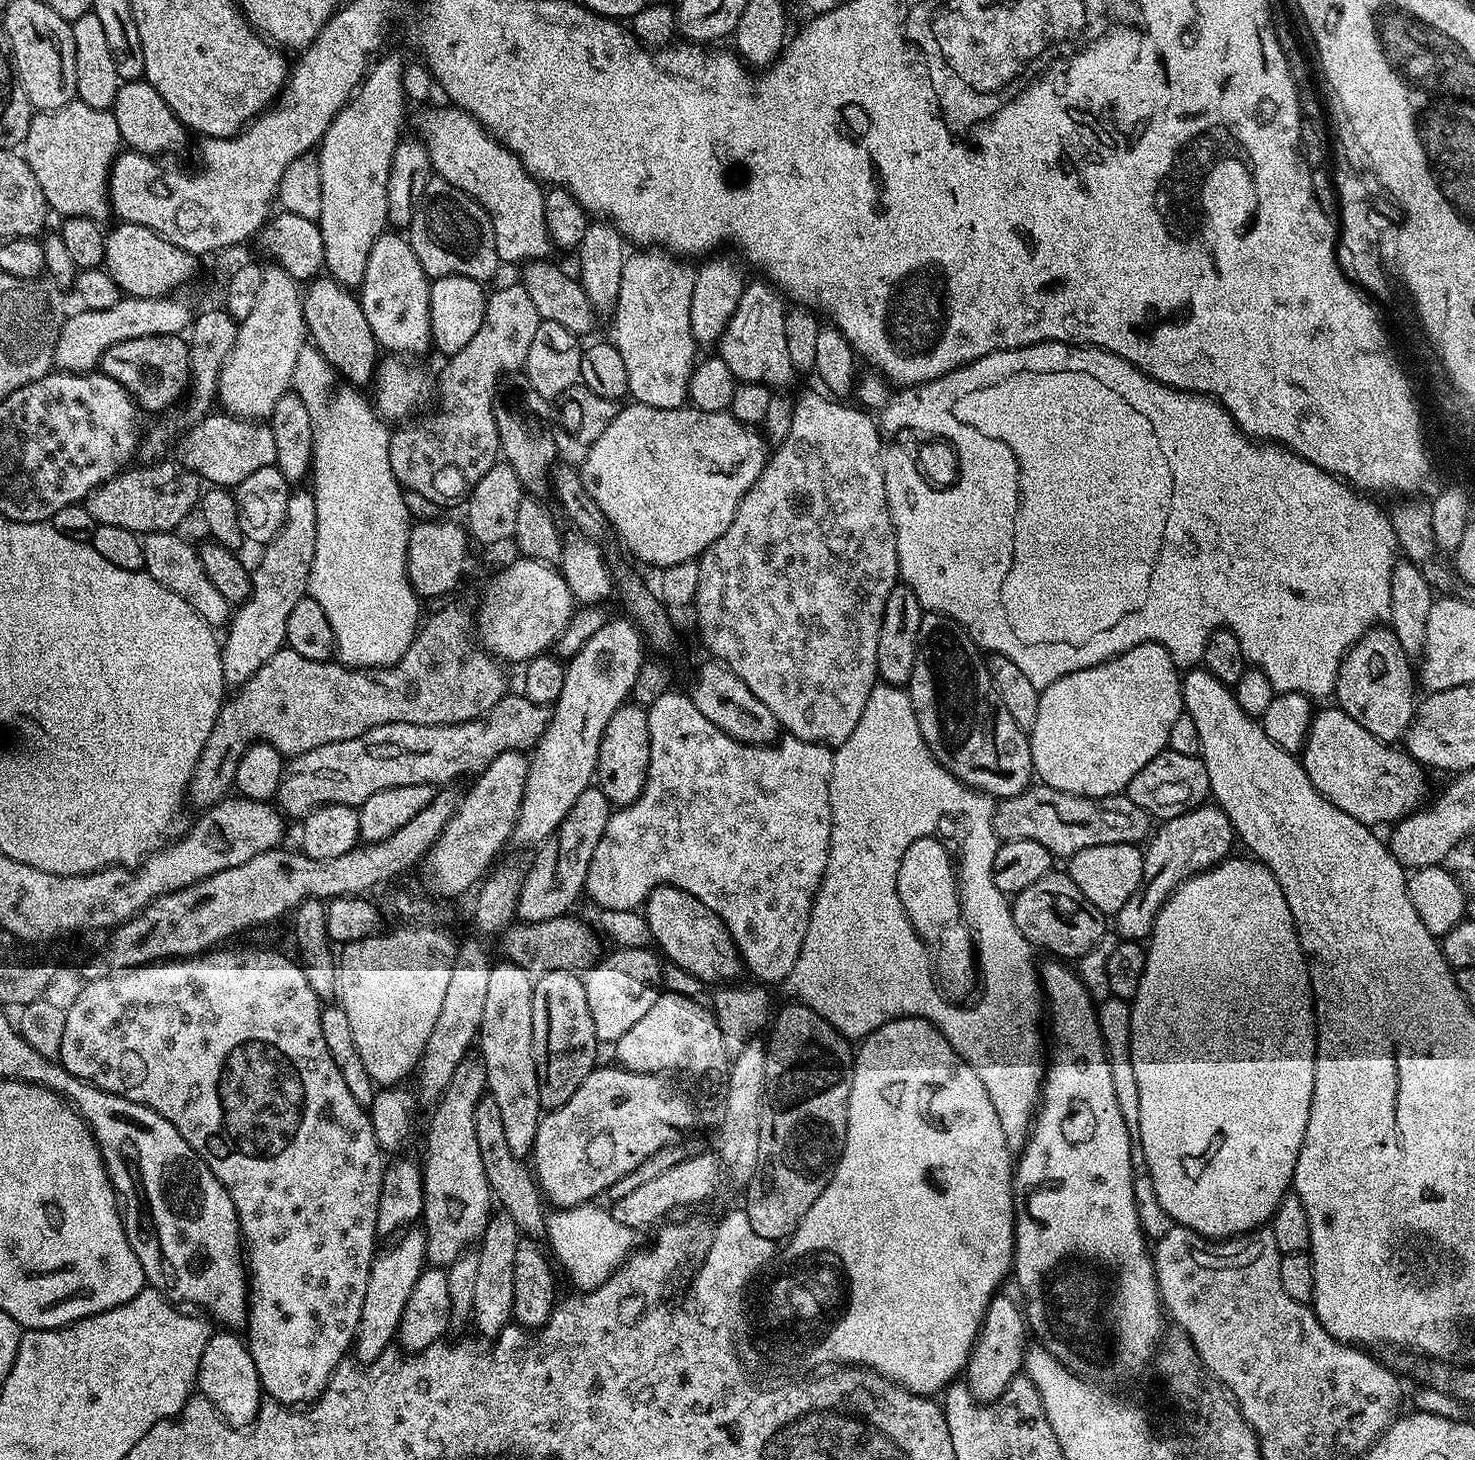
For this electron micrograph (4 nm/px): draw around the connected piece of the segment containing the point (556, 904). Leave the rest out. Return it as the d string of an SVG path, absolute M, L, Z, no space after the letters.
M590 786L578 794L578 802L574 802L570 814L566 814L556 831L535 849L536 861L521 879L516 914L523 923L546 922L573 911L576 899L585 895L584 883L590 870L590 858L594 858L594 849L598 847L598 842L602 842L609 815L608 799L599 786Z

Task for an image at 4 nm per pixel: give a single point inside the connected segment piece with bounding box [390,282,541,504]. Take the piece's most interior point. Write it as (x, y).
(441, 456)

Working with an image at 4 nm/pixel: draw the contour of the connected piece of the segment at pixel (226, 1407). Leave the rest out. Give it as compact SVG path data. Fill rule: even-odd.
M220 1330L209 1336L206 1350L202 1350L202 1358L198 1362L196 1388L199 1395L205 1396L216 1407L220 1417L231 1428L244 1430L256 1422L262 1403L262 1389L260 1375L258 1370L254 1370L254 1358L247 1343L236 1336L239 1335L232 1330Z

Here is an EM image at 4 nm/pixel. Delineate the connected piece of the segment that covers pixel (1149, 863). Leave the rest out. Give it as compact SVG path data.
M1201 806L1191 808L1183 812L1181 816L1175 816L1163 821L1151 833L1147 841L1144 853L1144 869L1142 870L1142 882L1130 898L1122 906L1122 910L1114 913L1116 920L1117 937L1126 940L1147 941L1152 935L1152 927L1156 921L1156 915L1164 901L1172 895L1172 891L1183 880L1189 880L1199 872L1205 872L1221 860L1229 859L1232 848L1232 840L1237 839L1237 834L1232 829L1230 818L1219 806Z

